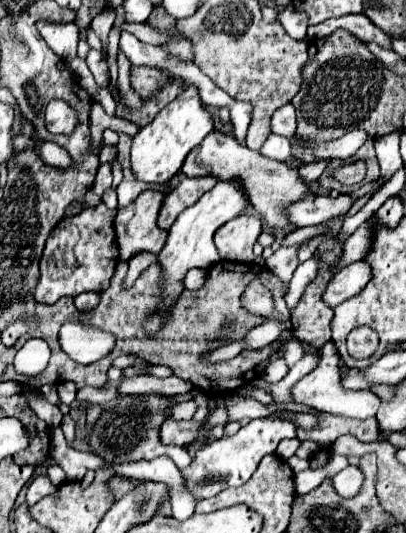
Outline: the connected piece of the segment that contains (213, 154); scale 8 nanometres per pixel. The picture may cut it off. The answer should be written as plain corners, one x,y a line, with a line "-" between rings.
212,131
210,135
206,135
206,139
190,153
190,159
186,159
186,163
182,165
182,173
186,177
214,175
218,181
236,179
242,185
242,191
246,191
252,207
266,219
268,225
276,227
288,227
284,223
286,219
282,219
282,207
286,207
286,203
312,195
308,185
304,185
298,179
298,169
292,169
282,161
268,159
260,155
260,151
250,151
246,145
238,143
232,135
220,131

